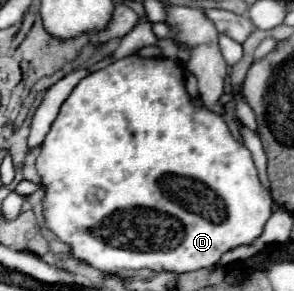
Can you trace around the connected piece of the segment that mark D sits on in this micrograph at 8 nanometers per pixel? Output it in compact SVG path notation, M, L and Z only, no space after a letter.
M133 53L81 79L67 97L67 101L63 103L51 131L41 143L41 153L35 161L35 169L41 177L41 187L45 191L43 217L47 229L53 231L57 239L69 245L75 259L85 261L103 273L119 273L129 269L153 269L153 271L167 269L187 273L207 269L217 265L225 251L235 249L239 245L247 245L253 239L257 239L263 233L267 219L271 217L271 195L257 177L257 169L249 149L231 135L221 115L209 111L199 97L191 97L187 93L183 65L167 57L141 57L139 53Z

